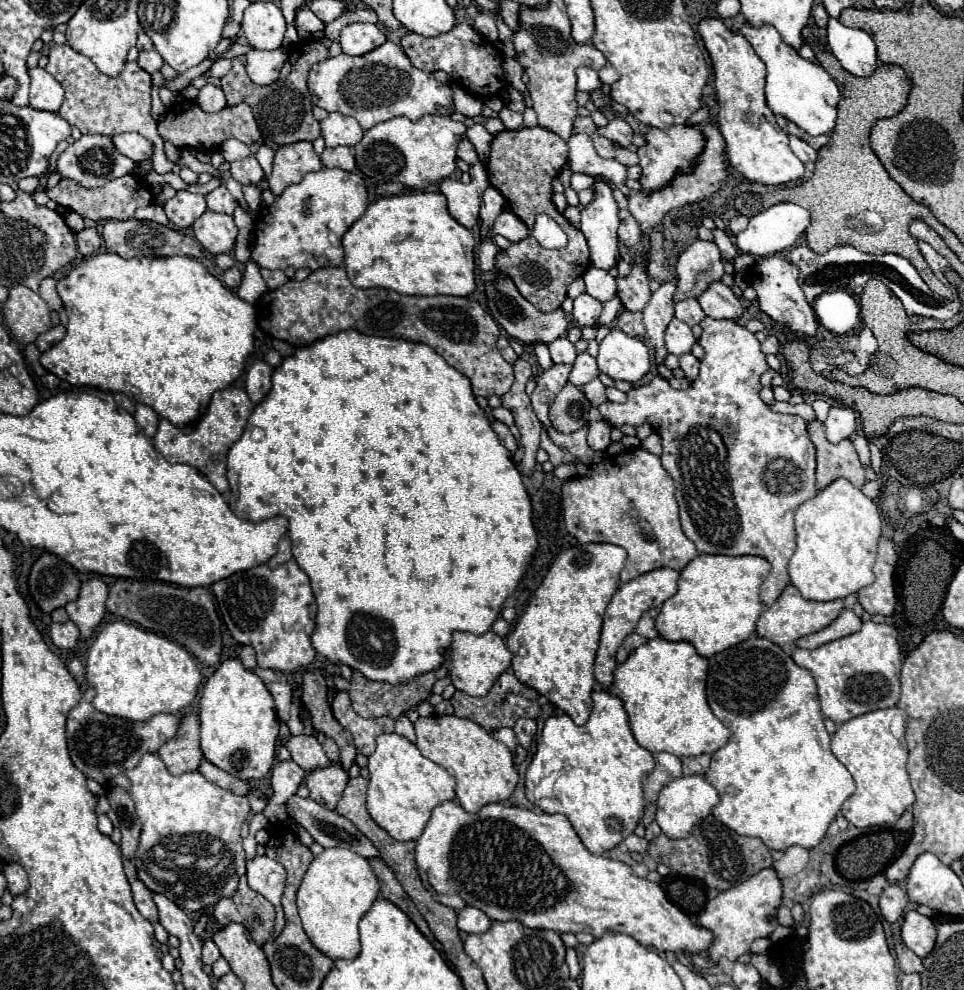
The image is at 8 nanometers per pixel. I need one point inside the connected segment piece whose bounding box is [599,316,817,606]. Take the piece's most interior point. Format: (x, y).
(771, 463)

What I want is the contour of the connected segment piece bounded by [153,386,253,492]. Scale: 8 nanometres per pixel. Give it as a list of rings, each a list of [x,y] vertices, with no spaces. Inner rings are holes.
[[[225,388],[213,394],[211,402],[209,402],[209,412],[205,416],[201,416],[201,420],[197,424],[185,426],[185,428],[177,428],[175,424],[171,424],[169,420],[161,418],[159,420],[159,428],[157,434],[153,438],[153,446],[157,452],[161,452],[167,462],[175,464],[189,464],[193,468],[197,468],[219,492],[225,492],[229,488],[227,484],[227,462],[225,456],[231,448],[233,442],[237,442],[245,430],[247,418],[249,418],[249,408],[253,412],[253,402],[249,400],[247,392],[243,388]]]

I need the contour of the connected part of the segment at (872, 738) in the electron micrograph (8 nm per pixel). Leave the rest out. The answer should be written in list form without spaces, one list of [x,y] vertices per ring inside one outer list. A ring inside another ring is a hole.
[[[885,708],[851,718],[843,722],[831,736],[831,752],[851,772],[857,784],[855,794],[849,796],[841,806],[843,816],[857,828],[897,822],[901,814],[915,802],[907,774],[907,748],[889,730],[897,712],[899,708]]]

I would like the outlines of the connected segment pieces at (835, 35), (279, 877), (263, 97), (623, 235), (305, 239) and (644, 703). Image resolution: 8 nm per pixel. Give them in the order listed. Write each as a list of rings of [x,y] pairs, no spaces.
[[[837,18],[827,24],[827,42],[833,56],[853,76],[871,76],[877,68],[877,48],[873,38],[859,28],[847,28]]]
[[[255,856],[247,862],[247,882],[249,888],[253,888],[257,894],[265,896],[277,910],[277,920],[275,920],[275,934],[281,932],[285,926],[285,918],[281,914],[281,894],[285,888],[285,868],[267,858],[267,856]]]
[[[311,40],[299,46],[299,50],[295,50],[293,54],[293,70],[289,74],[289,78],[285,80],[277,80],[271,86],[257,86],[249,80],[247,72],[245,72],[245,56],[237,56],[233,58],[233,68],[227,76],[221,78],[221,88],[227,96],[227,104],[239,104],[239,102],[247,102],[253,108],[255,120],[259,124],[259,130],[263,134],[265,142],[271,144],[293,144],[299,140],[315,140],[321,130],[319,130],[319,122],[313,118],[311,114],[311,96],[307,90],[307,72],[315,62],[321,62],[329,56],[327,48],[319,42],[319,40]]]
[[[629,216],[627,220],[621,222],[621,226],[619,226],[619,240],[627,248],[635,246],[641,240],[641,226],[637,224],[637,220],[633,220],[633,216]]]
[[[321,168],[319,172],[305,174],[301,182],[285,188],[281,196],[275,198],[271,206],[263,206],[255,218],[255,248],[251,258],[259,268],[269,270],[285,270],[285,268],[309,268],[319,270],[325,266],[341,266],[343,264],[343,246],[341,236],[345,230],[365,212],[367,208],[367,186],[361,176],[353,172],[345,172],[341,168]]]
[[[653,638],[633,650],[629,658],[623,664],[617,664],[613,672],[613,684],[609,686],[609,692],[623,700],[625,712],[629,716],[631,732],[639,746],[645,750],[657,754],[657,752],[669,752],[679,758],[683,756],[701,756],[701,754],[713,754],[719,748],[723,748],[729,738],[731,730],[725,728],[715,714],[711,712],[707,698],[705,698],[705,682],[707,682],[707,660],[697,654],[697,650],[689,642],[669,642],[663,638]]]

